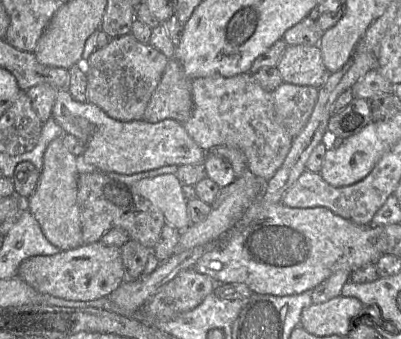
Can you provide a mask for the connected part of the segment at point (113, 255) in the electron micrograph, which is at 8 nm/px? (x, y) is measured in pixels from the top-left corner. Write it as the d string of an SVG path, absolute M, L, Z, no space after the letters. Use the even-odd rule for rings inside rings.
M101 241L82 244L49 256L32 256L18 268L17 276L42 295L73 301L91 301L108 297L125 281L121 248Z

